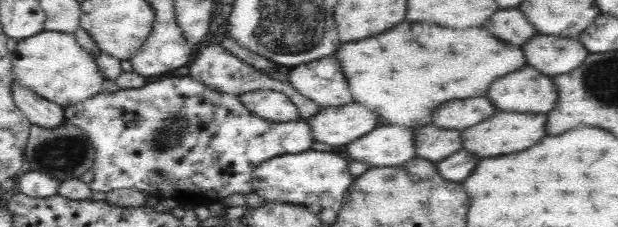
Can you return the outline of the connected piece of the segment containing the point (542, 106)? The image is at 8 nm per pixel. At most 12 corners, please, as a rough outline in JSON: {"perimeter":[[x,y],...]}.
{"perimeter":[[532,67],[496,79],[500,111],[546,113],[554,83]]}

